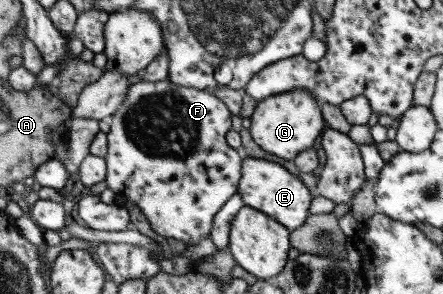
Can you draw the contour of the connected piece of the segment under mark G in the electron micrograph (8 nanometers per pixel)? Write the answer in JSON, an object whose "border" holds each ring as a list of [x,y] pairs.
{"border":[[[301,88],[256,101],[253,113],[248,118],[251,123],[248,132],[253,142],[279,160],[292,160],[299,152],[315,148],[319,136],[327,128],[318,103],[307,89]]]}

